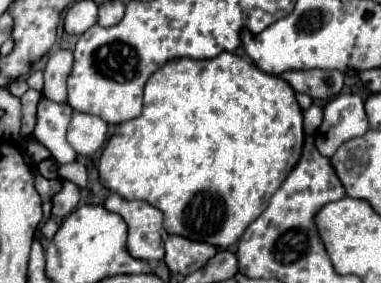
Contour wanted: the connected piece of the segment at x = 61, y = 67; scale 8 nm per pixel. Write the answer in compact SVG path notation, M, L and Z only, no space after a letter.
M55 51L45 67L45 89L43 97L59 103L67 103L67 77L73 67L73 51Z

